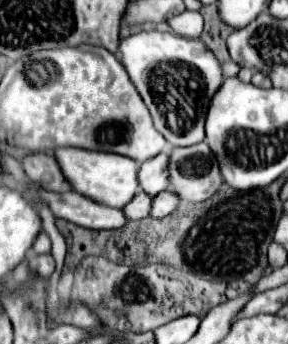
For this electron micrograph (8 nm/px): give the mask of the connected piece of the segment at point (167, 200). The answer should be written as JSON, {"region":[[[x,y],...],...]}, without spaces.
{"region":[[[163,191],[163,193],[159,193],[159,195],[153,199],[151,215],[153,215],[153,217],[165,217],[165,215],[171,215],[177,207],[179,207],[177,195],[173,195],[171,191]]]}

